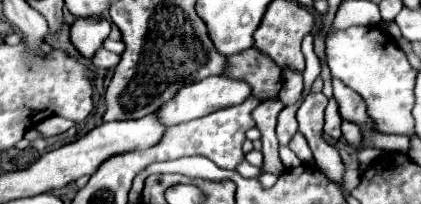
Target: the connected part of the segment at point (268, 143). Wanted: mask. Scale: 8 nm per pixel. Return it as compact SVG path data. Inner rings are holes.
M266 99L254 111L252 119L262 133L262 153L264 153L264 171L282 173L284 165L278 157L278 139L276 139L276 117L284 109L280 99Z

